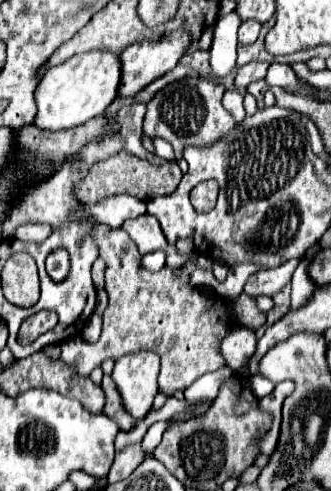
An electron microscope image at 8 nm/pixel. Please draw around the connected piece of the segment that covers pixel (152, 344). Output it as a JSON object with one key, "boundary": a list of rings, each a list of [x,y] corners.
{"boundary":[[[99,226],[95,228],[95,240],[99,240],[101,258],[107,262],[105,290],[109,304],[103,316],[103,332],[95,344],[77,344],[77,338],[65,340],[61,344],[61,356],[67,364],[79,374],[89,376],[105,358],[117,360],[131,352],[151,350],[161,356],[159,390],[169,398],[173,392],[189,388],[199,376],[225,366],[219,352],[219,344],[231,328],[229,304],[225,298],[217,300],[209,290],[189,286],[189,272],[183,268],[173,270],[163,266],[159,272],[145,270],[135,242],[123,230],[111,232]]]}

